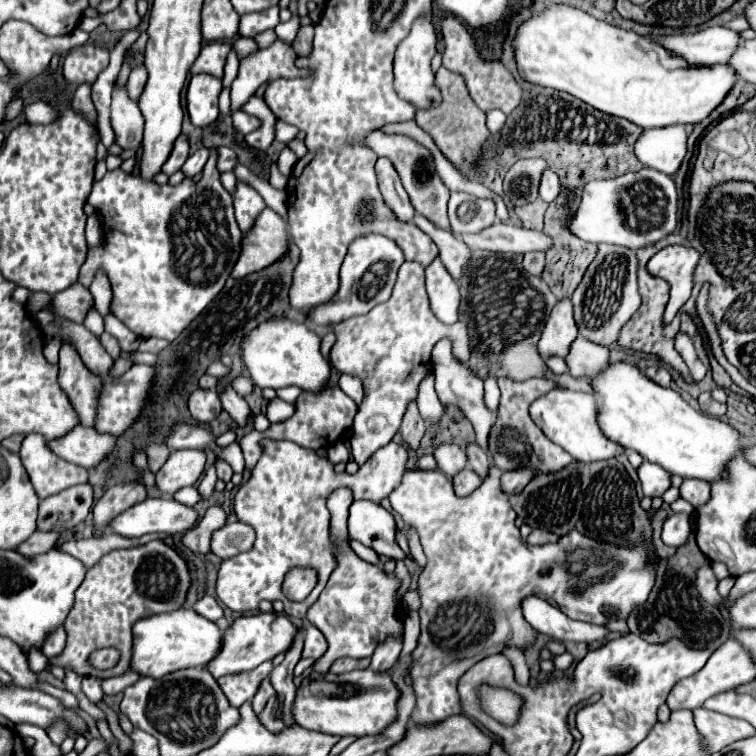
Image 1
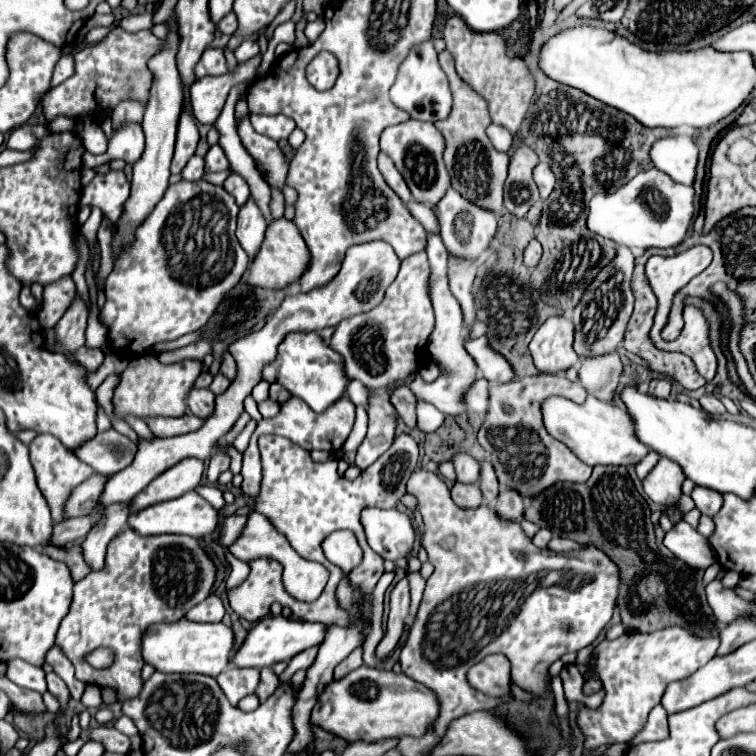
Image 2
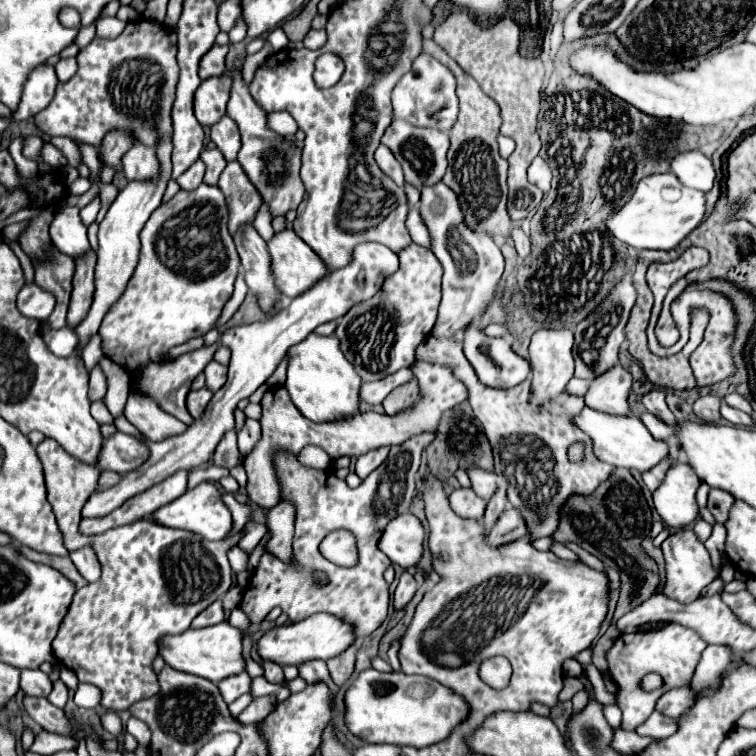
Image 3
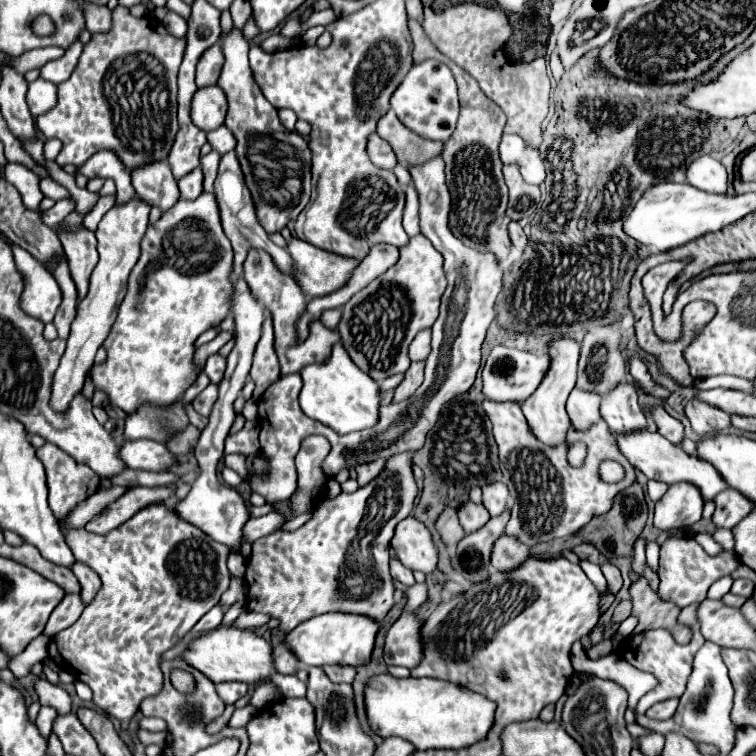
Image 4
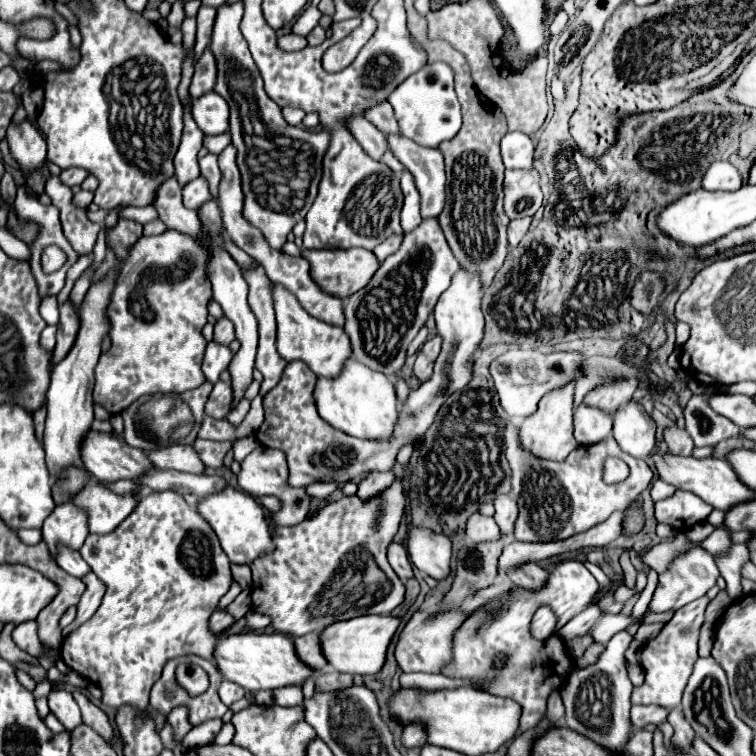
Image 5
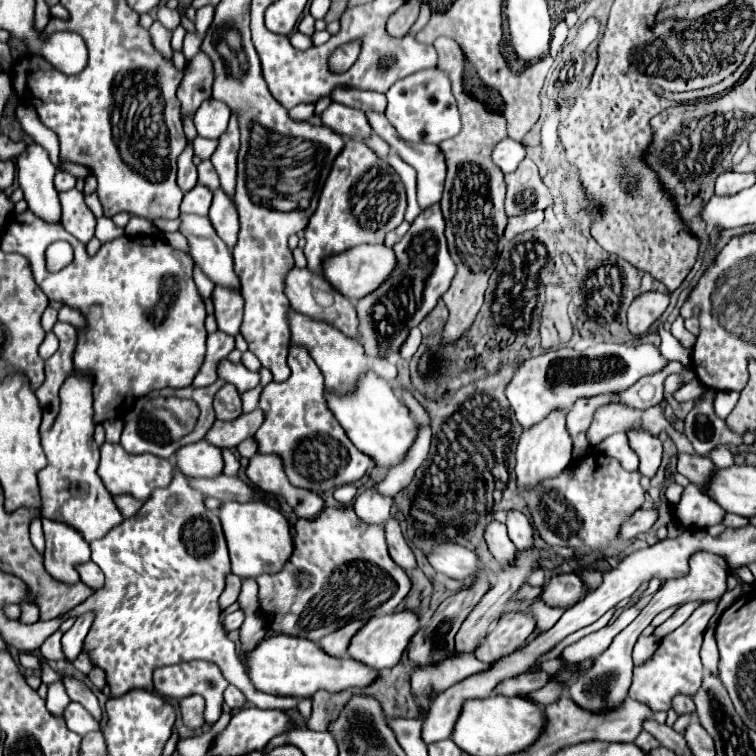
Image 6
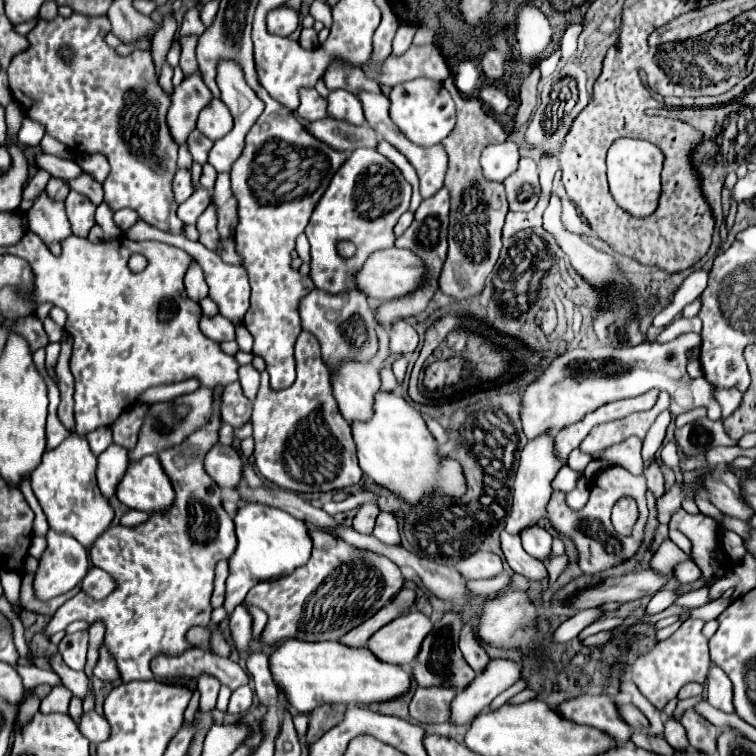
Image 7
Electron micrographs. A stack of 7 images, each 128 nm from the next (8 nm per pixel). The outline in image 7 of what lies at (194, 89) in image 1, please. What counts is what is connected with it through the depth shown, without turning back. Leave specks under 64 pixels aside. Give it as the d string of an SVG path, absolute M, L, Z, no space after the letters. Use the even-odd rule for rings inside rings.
M212 100L206 108L202 108L196 128L210 140L222 138L232 128L232 116L226 104L222 100Z

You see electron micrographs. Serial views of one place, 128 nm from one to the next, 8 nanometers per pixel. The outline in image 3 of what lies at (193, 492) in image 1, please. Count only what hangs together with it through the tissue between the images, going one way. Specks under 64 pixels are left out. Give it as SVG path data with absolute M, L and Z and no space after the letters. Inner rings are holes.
M222 492L220 500L222 500L222 502L228 506L228 510L232 512L232 520L234 520L232 532L234 532L234 534L238 534L238 532L240 532L240 528L244 528L246 520L250 518L250 508L248 508L246 504L238 504L238 502L234 500L234 496L232 496L232 494L228 494L228 492Z

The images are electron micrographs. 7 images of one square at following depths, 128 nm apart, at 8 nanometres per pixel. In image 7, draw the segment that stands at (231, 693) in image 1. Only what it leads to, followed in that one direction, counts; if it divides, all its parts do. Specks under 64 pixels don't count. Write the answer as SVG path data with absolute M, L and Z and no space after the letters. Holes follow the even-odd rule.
M240 686L240 688L234 690L232 696L230 696L228 712L242 716L242 714L252 706L252 698L254 698L254 690L252 690L250 686Z

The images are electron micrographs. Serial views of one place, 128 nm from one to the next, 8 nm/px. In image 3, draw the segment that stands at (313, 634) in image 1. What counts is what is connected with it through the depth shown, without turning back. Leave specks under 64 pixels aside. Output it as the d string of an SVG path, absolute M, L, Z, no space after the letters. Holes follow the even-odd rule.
M308 660L308 662L304 662L304 664L298 666L298 672L300 672L300 676L308 684L312 684L316 680L324 680L332 688L332 694L338 692L338 686L332 684L332 678L328 676L328 668L326 668L326 662L324 660ZM262 696L262 698L256 698L240 716L238 720L242 724L248 724L248 722L256 722L256 720L262 720L266 718L272 710L276 708L276 698L274 696Z

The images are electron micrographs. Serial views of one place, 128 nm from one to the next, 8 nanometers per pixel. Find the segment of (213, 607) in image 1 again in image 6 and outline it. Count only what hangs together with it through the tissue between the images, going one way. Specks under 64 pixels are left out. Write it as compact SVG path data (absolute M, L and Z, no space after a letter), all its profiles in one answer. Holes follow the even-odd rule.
M236 610L236 612L232 612L232 614L228 614L226 618L224 618L224 628L230 632L230 630L238 630L240 626L242 626L242 622L244 622L244 612L242 610Z

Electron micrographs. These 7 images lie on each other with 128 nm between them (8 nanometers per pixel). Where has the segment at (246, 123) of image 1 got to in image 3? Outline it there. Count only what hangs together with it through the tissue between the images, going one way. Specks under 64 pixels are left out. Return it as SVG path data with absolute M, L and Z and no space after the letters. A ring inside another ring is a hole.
M272 112L272 114L268 114L266 116L266 124L268 124L268 128L272 132L276 132L276 134L280 134L284 138L294 136L296 130L298 130L294 118L288 116L288 112Z

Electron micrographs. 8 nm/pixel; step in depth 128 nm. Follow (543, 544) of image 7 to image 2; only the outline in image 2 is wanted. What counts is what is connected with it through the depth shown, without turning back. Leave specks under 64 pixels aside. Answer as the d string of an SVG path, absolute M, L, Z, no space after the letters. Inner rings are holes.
M458 452L452 456L450 460L454 464L456 470L456 480L470 484L470 482L478 482L478 472L480 472L480 462L474 460L470 454Z

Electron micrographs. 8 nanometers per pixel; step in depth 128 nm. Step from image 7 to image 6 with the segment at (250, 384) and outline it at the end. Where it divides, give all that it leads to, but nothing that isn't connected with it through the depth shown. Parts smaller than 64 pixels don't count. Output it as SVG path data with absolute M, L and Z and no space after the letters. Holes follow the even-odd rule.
M256 386L254 390L250 390L250 392L244 392L244 394L242 394L242 414L252 412L252 410L258 406L260 392L262 392L262 386Z

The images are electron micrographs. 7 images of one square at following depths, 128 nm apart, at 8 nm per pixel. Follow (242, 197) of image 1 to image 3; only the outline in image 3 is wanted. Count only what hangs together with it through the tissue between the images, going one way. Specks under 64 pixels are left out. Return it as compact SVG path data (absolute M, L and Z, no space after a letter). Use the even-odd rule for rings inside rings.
M246 224L244 228L238 228L238 232L234 234L234 242L244 266L244 280L248 288L258 294L260 306L264 310L272 310L274 302L278 300L278 292L272 284L270 256L266 242L256 232L254 224Z

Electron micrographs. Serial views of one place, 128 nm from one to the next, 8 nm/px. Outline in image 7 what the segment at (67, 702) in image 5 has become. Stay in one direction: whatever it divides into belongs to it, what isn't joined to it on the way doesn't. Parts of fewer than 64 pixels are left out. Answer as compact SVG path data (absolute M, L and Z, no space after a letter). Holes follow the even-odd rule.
M94 710L84 712L80 716L78 728L92 744L98 744L100 740L108 740L108 722L100 714L96 714Z

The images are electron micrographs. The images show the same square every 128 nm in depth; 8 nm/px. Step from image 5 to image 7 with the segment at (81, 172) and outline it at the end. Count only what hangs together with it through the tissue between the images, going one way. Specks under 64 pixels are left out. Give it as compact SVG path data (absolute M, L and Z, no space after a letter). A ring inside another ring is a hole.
M50 178L48 180L48 186L46 186L46 192L54 198L54 200L66 200L66 196L68 196L68 192L70 192L70 186L68 186L68 182L66 180L62 180L62 178Z

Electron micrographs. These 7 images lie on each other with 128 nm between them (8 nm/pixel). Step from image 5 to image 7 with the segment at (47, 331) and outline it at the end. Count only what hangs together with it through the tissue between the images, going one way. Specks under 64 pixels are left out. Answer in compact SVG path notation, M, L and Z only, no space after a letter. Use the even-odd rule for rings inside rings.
M50 342L46 346L46 368L52 378L54 378L54 364L58 360L58 354L60 354L60 342Z

